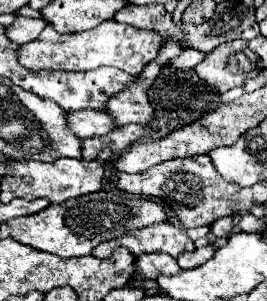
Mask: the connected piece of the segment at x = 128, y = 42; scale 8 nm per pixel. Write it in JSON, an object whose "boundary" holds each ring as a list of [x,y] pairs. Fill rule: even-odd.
{"boundary":[[[108,20],[92,30],[76,32],[76,34],[60,34],[50,24],[40,32],[40,36],[20,46],[18,58],[22,64],[34,72],[40,70],[60,70],[60,72],[88,72],[100,66],[114,66],[132,76],[138,76],[148,62],[152,62],[162,46],[160,34],[136,30],[128,24],[120,24],[116,20]]]}

